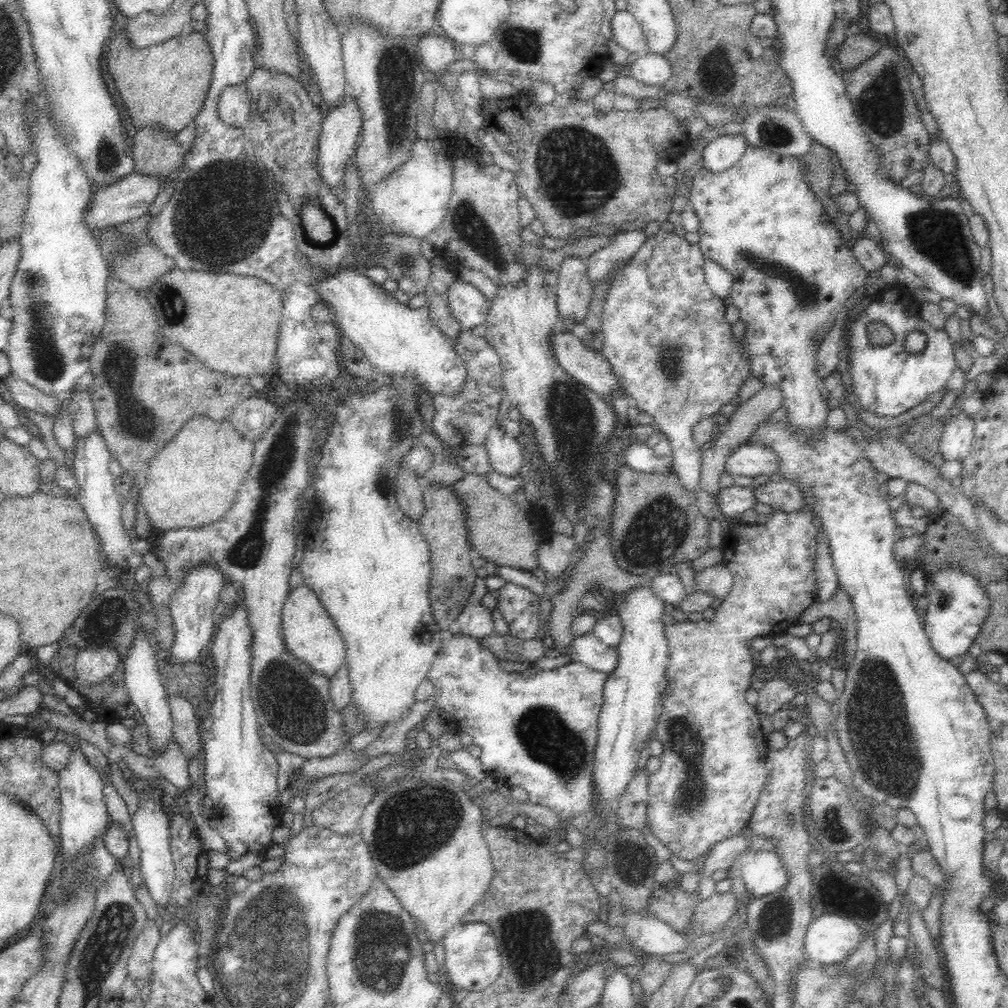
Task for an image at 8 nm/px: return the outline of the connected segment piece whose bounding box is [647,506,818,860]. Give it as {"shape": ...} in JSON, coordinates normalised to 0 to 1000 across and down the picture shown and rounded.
{"shape":[[[800,503],[793,504],[788,508],[766,507],[760,519],[750,519],[750,521],[742,521],[734,518],[728,524],[720,528],[720,533],[716,542],[717,556],[716,560],[722,563],[727,571],[726,585],[709,600],[709,609],[705,615],[696,614],[692,617],[688,616],[672,616],[669,619],[663,619],[659,622],[664,641],[664,658],[660,667],[660,680],[657,680],[656,686],[656,706],[650,718],[650,733],[657,737],[659,746],[654,751],[656,760],[652,766],[645,767],[643,778],[642,793],[642,814],[645,817],[647,827],[665,843],[673,851],[677,853],[688,853],[703,845],[716,833],[720,833],[725,829],[732,828],[744,815],[746,806],[752,798],[754,788],[758,783],[761,774],[761,732],[760,727],[754,720],[754,708],[750,700],[744,699],[740,695],[740,686],[744,683],[744,672],[746,671],[750,660],[746,658],[745,652],[742,651],[742,635],[750,633],[750,631],[769,631],[776,630],[786,620],[792,619],[792,612],[806,598],[810,598],[809,587],[812,585],[812,576],[808,571],[808,553],[811,550],[810,537],[810,521],[808,521],[805,507]]]}

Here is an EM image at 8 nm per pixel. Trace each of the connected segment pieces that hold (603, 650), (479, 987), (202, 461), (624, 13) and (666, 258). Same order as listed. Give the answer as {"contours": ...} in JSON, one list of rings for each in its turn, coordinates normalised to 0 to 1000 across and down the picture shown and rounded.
{"contours":[[[[587,627],[568,632],[566,653],[585,665],[606,668],[613,659],[613,642],[595,637]]],[[[457,915],[443,925],[438,932],[441,942],[441,955],[438,960],[445,968],[444,976],[451,982],[478,984],[490,976],[498,964],[498,950],[494,935],[487,921],[480,915]]],[[[196,413],[188,417],[179,431],[149,455],[146,473],[139,486],[138,498],[143,502],[150,522],[166,527],[178,524],[196,524],[216,518],[230,504],[236,485],[251,459],[252,438],[241,434],[226,417],[206,417]]],[[[612,10],[607,16],[606,28],[608,40],[611,44],[621,48],[625,53],[642,53],[640,39],[635,23],[622,10]]],[[[653,228],[641,236],[608,278],[595,316],[599,330],[596,352],[603,358],[626,400],[647,413],[649,425],[665,438],[668,467],[677,482],[687,487],[693,483],[696,447],[688,438],[688,425],[732,394],[734,383],[745,372],[743,355],[736,348],[738,335],[734,339],[727,336],[726,322],[719,316],[721,304],[718,298],[706,293],[699,278],[698,264],[699,257],[692,241],[686,242],[668,230]]]]}

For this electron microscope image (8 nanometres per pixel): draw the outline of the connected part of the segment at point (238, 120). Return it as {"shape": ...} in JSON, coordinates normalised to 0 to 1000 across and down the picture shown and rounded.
{"shape":[[[242,84],[226,85],[216,97],[217,116],[222,123],[240,127],[254,109],[254,103]]]}

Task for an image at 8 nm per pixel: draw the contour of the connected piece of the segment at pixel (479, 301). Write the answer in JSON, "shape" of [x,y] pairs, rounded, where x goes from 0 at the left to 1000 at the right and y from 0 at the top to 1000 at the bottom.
{"shape":[[[452,277],[443,296],[448,314],[458,325],[467,326],[482,319],[488,300],[472,285]]]}

